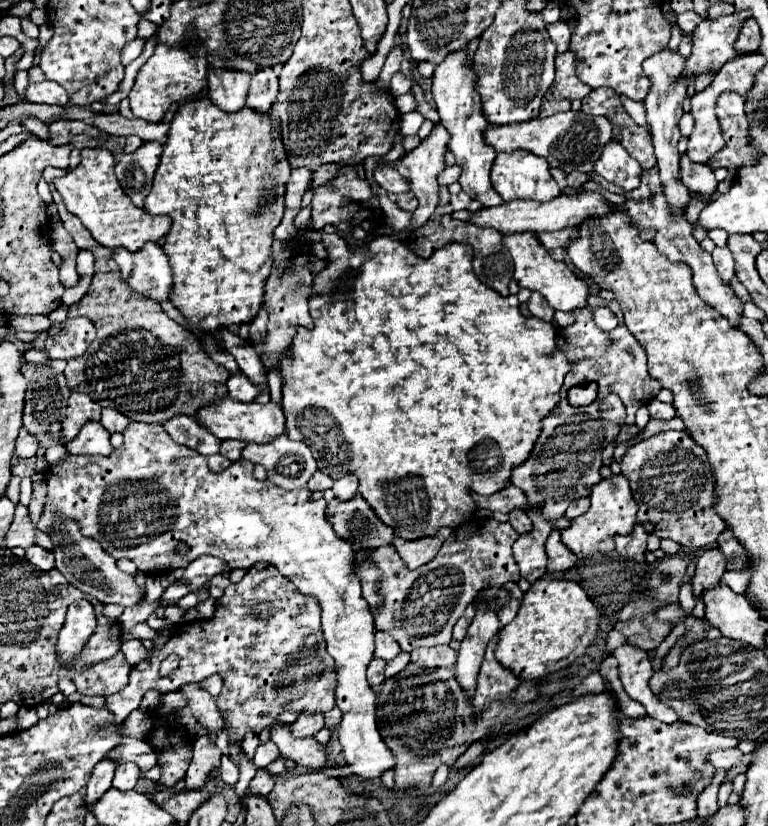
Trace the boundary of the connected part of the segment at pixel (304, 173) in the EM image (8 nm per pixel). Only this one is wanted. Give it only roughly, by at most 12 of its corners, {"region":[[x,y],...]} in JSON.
{"region":[[294,168],[286,182],[286,208],[300,208],[310,170]]}

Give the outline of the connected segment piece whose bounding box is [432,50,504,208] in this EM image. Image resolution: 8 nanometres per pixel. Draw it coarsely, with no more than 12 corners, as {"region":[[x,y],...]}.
{"region":[[466,50],[434,70],[432,96],[462,168],[460,186],[482,206],[504,200],[490,184],[484,142]]}

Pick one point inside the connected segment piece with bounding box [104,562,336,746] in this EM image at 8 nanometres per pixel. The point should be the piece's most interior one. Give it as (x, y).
(265, 639)

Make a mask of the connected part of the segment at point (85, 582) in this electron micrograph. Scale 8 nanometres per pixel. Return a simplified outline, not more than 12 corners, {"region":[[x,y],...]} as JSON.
{"region":[[74,522],[52,534],[56,568],[100,604],[134,606],[146,588],[84,538]]}

